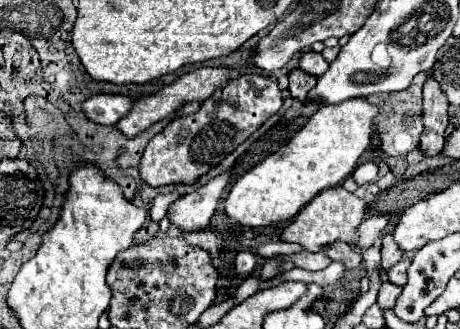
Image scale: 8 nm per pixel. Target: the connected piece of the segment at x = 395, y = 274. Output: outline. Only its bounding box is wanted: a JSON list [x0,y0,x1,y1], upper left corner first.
[387,257,411,285]

